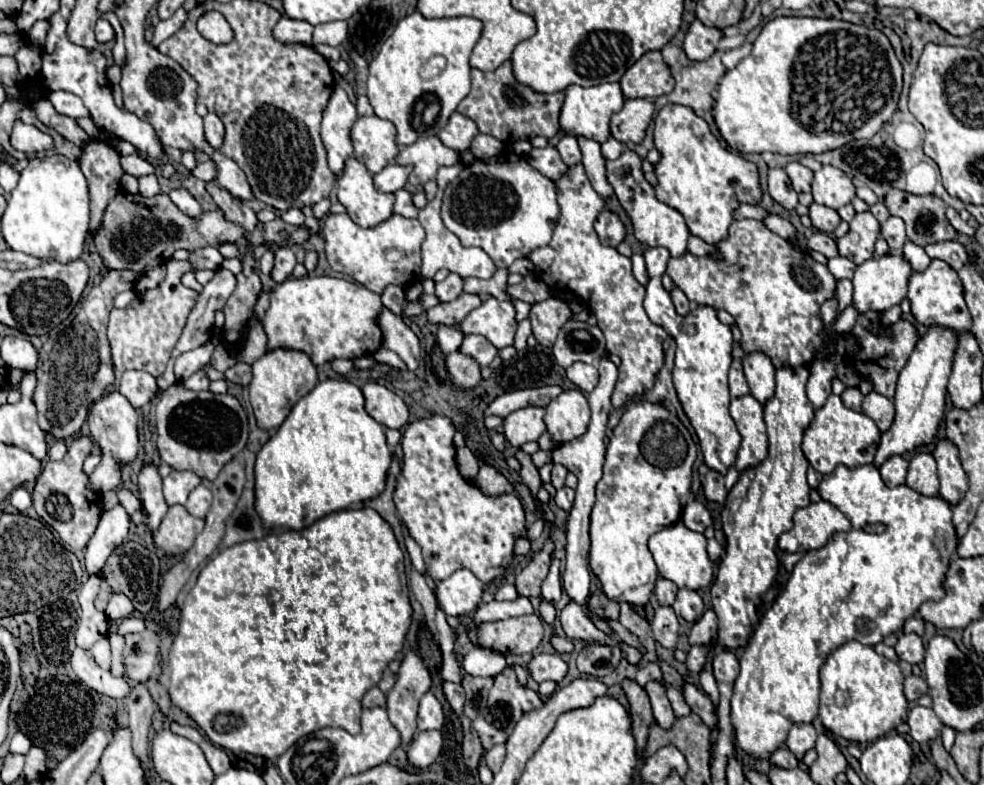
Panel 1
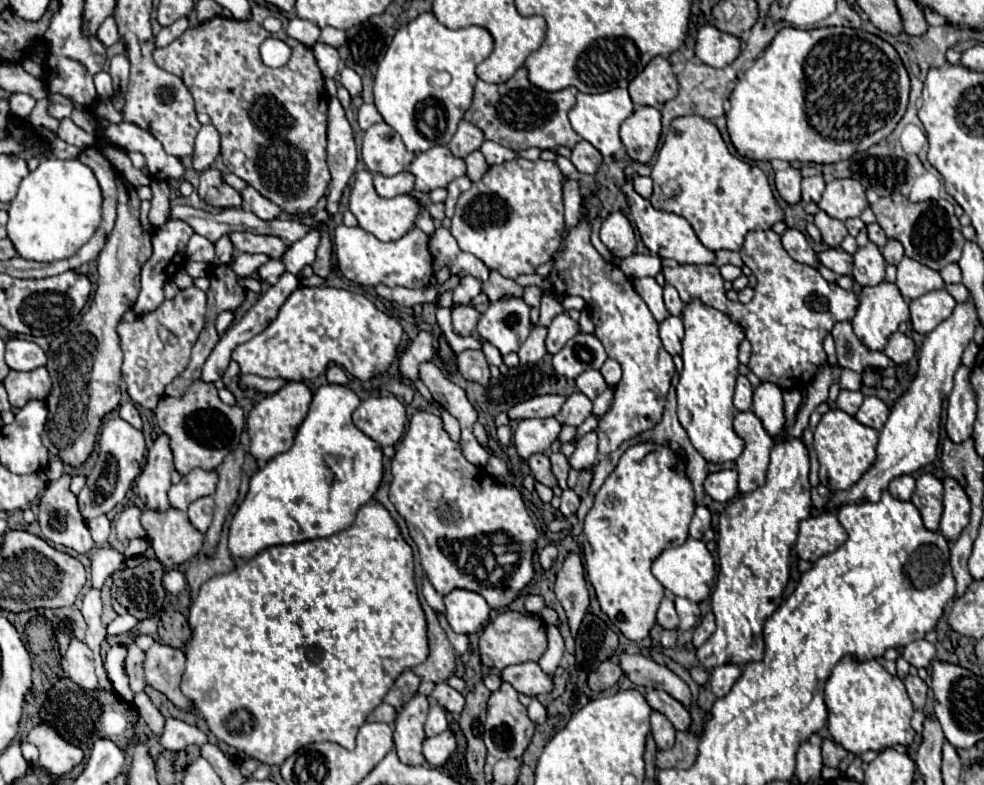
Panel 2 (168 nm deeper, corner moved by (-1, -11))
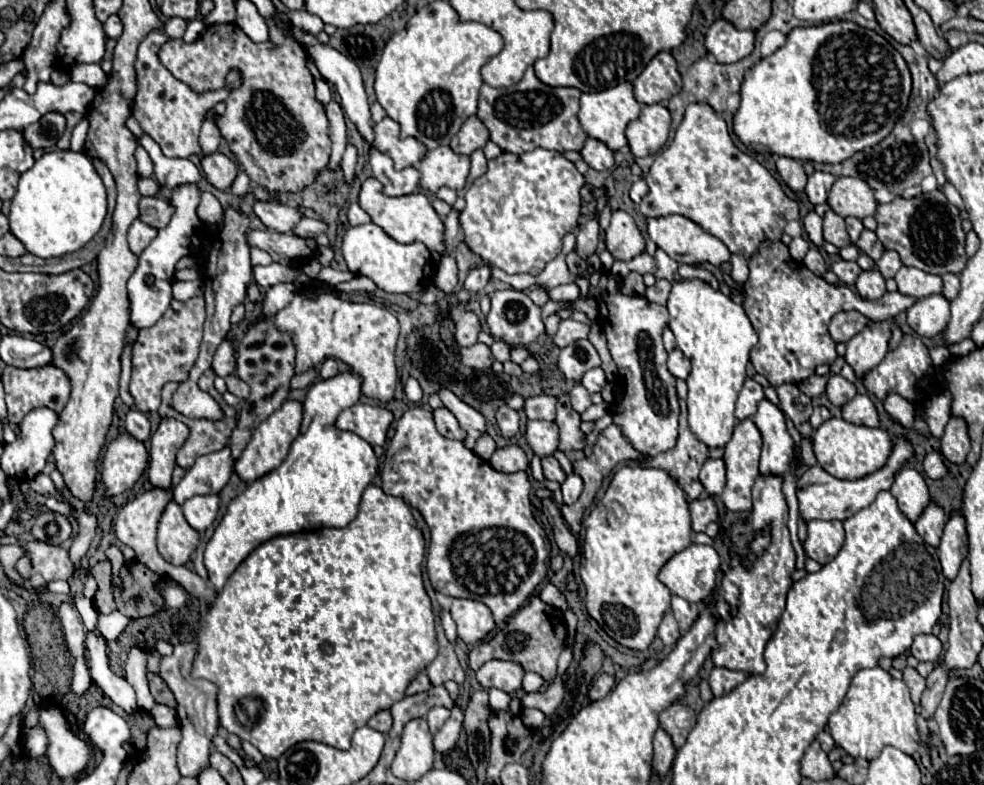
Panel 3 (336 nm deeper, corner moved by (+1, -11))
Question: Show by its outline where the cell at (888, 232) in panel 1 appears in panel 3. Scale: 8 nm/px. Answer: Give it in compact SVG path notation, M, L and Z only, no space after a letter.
M895 250L883 252L883 258L877 262L877 268L881 270L883 278L893 278L901 266L903 266L901 258L899 258L899 254Z

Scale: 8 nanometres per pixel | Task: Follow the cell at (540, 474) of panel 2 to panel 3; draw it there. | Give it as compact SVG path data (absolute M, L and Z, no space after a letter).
M545 456L543 458L543 474L547 480L557 480L559 484L565 480L565 472L559 466L559 462L553 456Z

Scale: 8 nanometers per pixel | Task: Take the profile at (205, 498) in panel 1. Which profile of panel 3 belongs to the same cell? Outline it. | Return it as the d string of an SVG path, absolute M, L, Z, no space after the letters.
M193 496L185 500L181 508L183 508L185 520L201 534L213 524L219 512L219 496Z

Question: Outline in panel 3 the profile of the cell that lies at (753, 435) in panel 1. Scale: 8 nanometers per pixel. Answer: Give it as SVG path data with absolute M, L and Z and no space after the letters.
M741 420L735 426L733 438L729 440L729 444L725 446L725 466L727 466L727 484L723 488L721 500L727 506L727 510L731 512L747 512L751 502L749 502L749 494L753 488L755 478L759 476L759 454L761 454L761 434L757 430L757 426L751 420Z

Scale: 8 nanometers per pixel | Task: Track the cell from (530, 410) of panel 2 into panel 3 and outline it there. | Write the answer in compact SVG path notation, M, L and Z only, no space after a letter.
M533 396L525 400L525 412L529 420L555 420L555 396Z

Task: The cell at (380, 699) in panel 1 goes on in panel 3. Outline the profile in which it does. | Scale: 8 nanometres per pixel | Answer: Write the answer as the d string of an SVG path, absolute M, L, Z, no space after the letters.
M381 710L381 712L377 712L367 724L369 724L371 728L387 734L387 732L391 730L391 712L389 712L389 710Z

